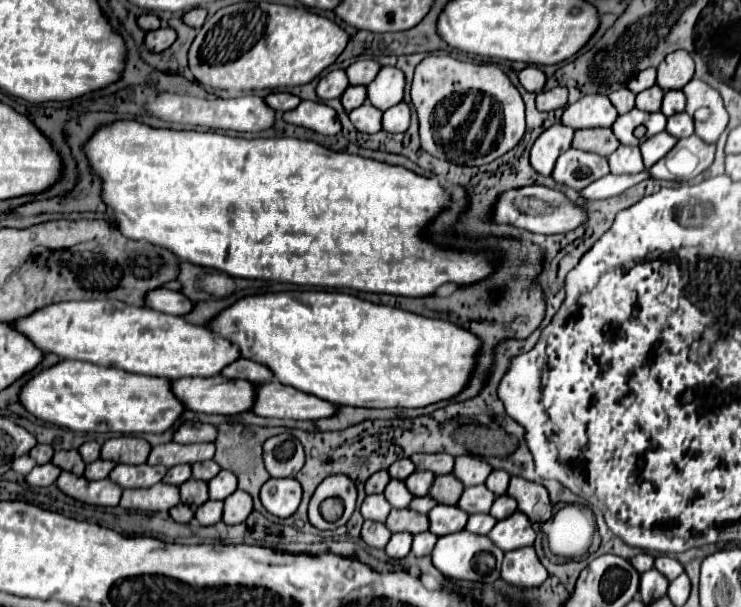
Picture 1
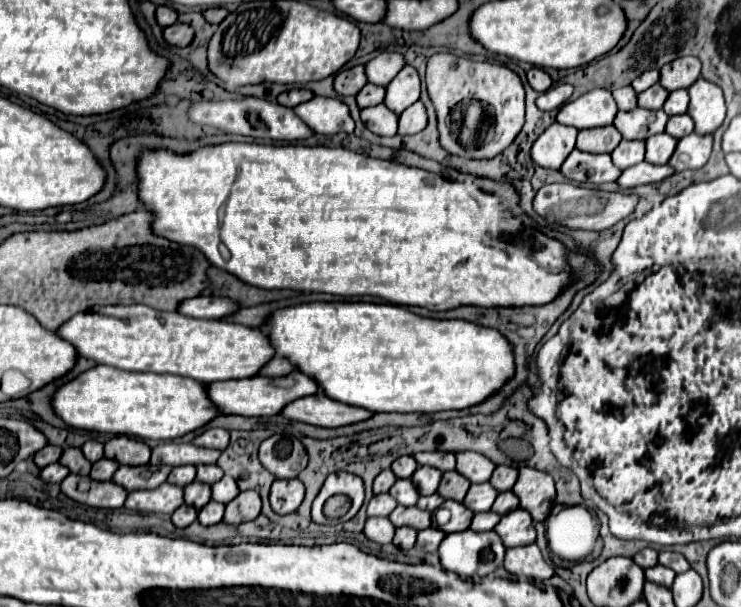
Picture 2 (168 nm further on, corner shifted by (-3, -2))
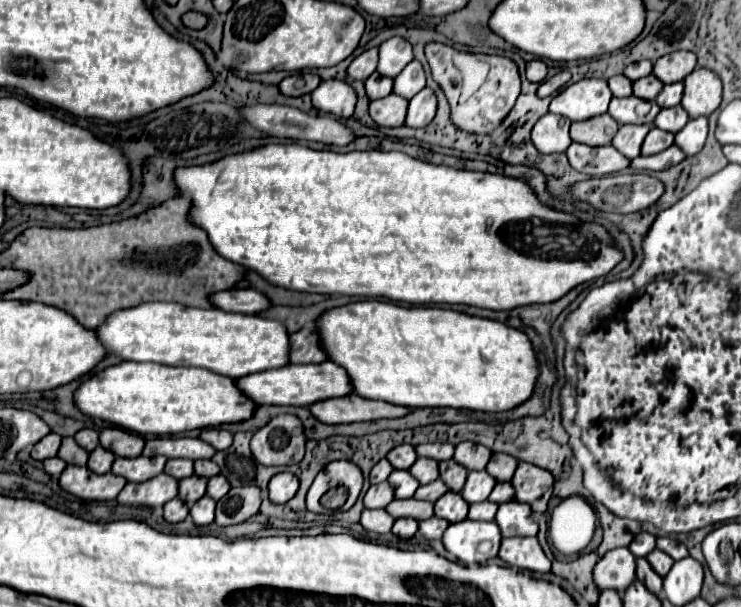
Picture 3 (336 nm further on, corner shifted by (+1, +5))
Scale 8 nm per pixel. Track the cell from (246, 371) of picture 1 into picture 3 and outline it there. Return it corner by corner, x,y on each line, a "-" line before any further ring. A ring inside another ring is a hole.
303,326
299,332
289,334
289,364
321,364
325,352
317,344
313,326

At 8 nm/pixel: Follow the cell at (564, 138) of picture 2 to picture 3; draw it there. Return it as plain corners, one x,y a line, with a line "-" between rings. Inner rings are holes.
545,114
539,118
539,122
533,126
531,142
541,154
555,154
565,152
571,144
569,138
569,126
571,120
557,114

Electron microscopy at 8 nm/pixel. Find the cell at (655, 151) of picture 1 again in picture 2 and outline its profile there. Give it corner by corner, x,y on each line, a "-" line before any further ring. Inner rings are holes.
661,133
661,135
653,135
653,139
647,139
647,155
645,155
645,161
649,163
655,163
655,165
661,165
661,163
667,163
675,151
675,145
677,145
677,139
667,135
667,133

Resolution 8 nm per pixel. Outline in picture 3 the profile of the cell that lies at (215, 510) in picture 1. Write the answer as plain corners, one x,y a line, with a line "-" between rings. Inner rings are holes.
203,496
197,504
191,506
191,518
197,526
205,526
211,524
215,518
215,502
209,496

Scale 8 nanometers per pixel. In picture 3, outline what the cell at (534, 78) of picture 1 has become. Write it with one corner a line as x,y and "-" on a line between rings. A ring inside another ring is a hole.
531,60
527,62
527,78
531,82
543,82
547,76
547,66
543,60

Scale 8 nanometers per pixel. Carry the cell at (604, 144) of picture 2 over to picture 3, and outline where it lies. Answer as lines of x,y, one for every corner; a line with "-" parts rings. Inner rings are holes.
601,114
589,118
587,122
573,122
571,124
571,140
589,144
589,146
605,146
613,140
619,126
609,114

